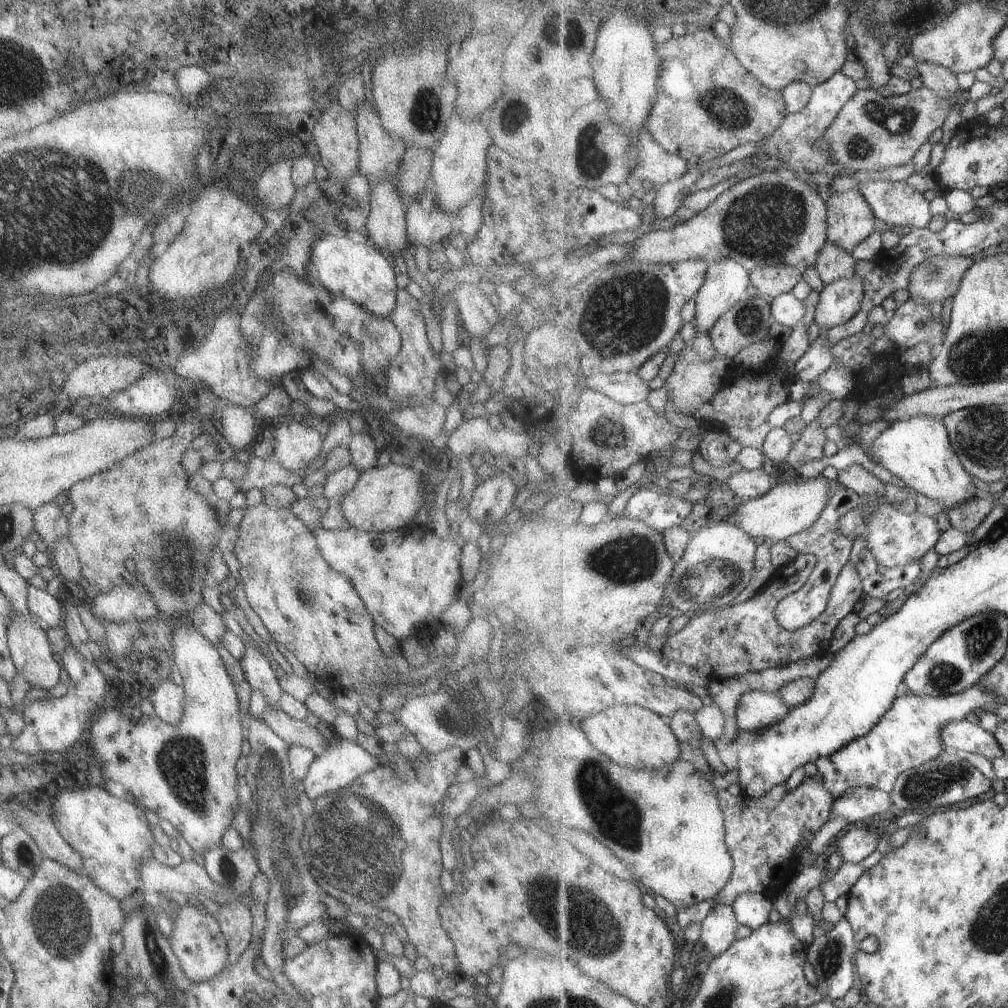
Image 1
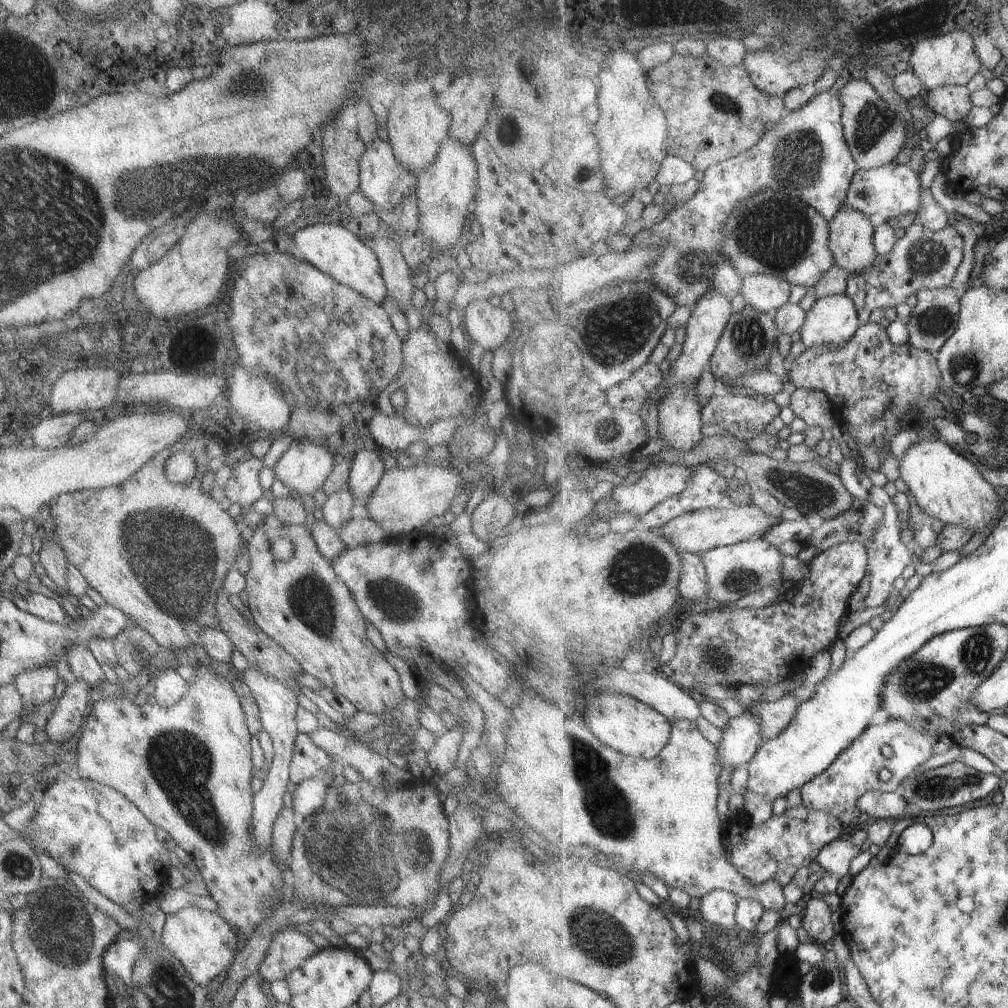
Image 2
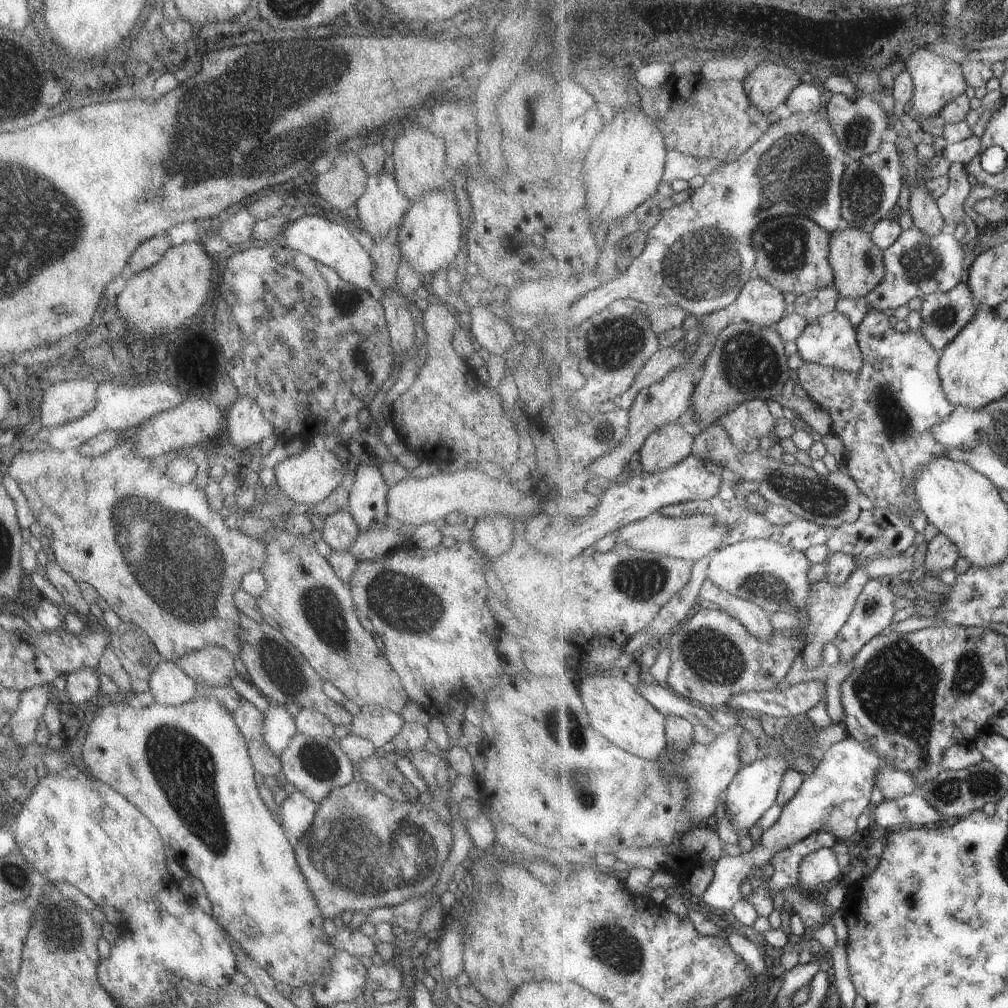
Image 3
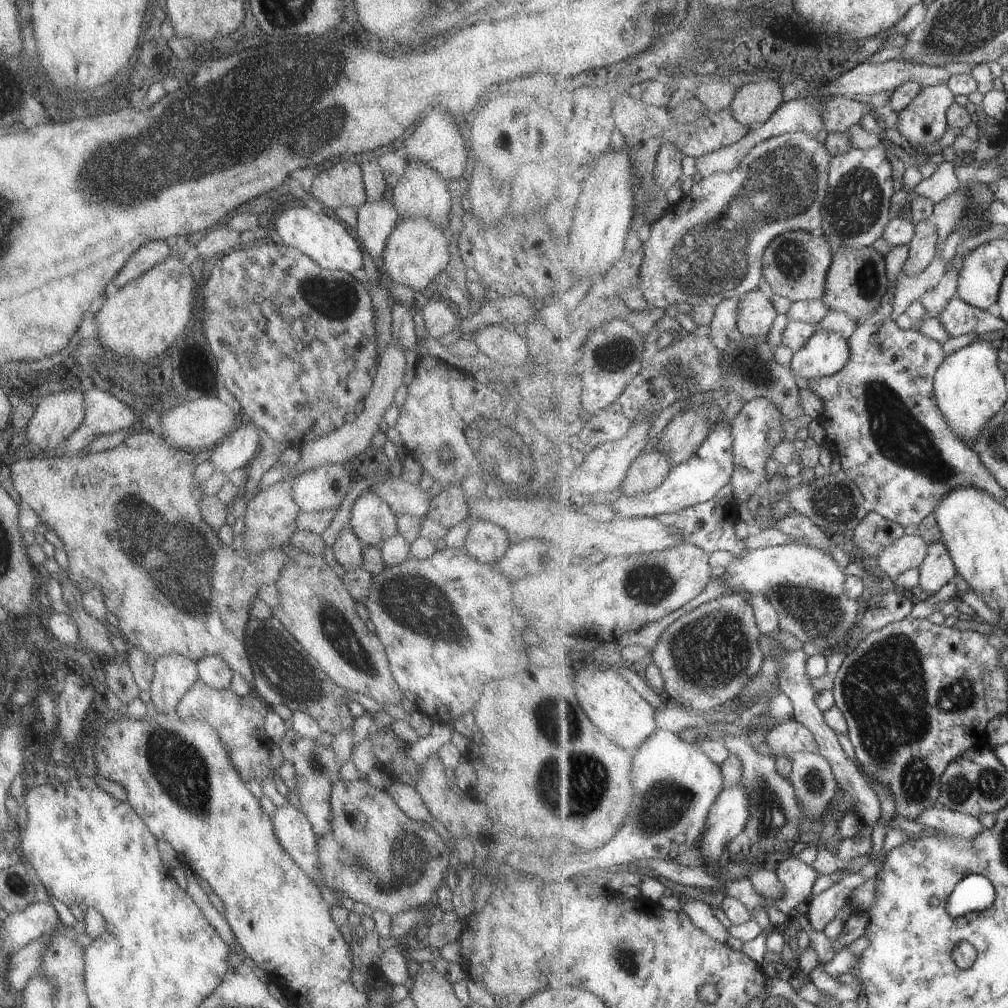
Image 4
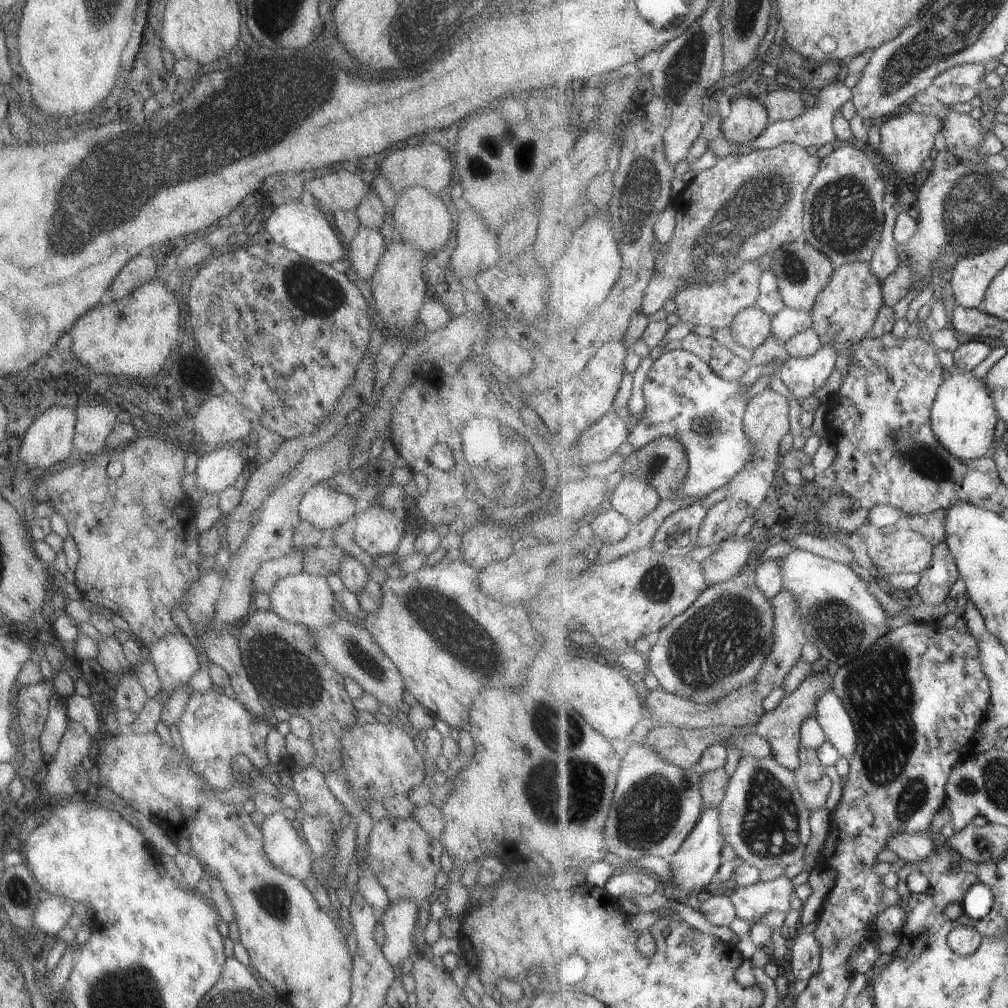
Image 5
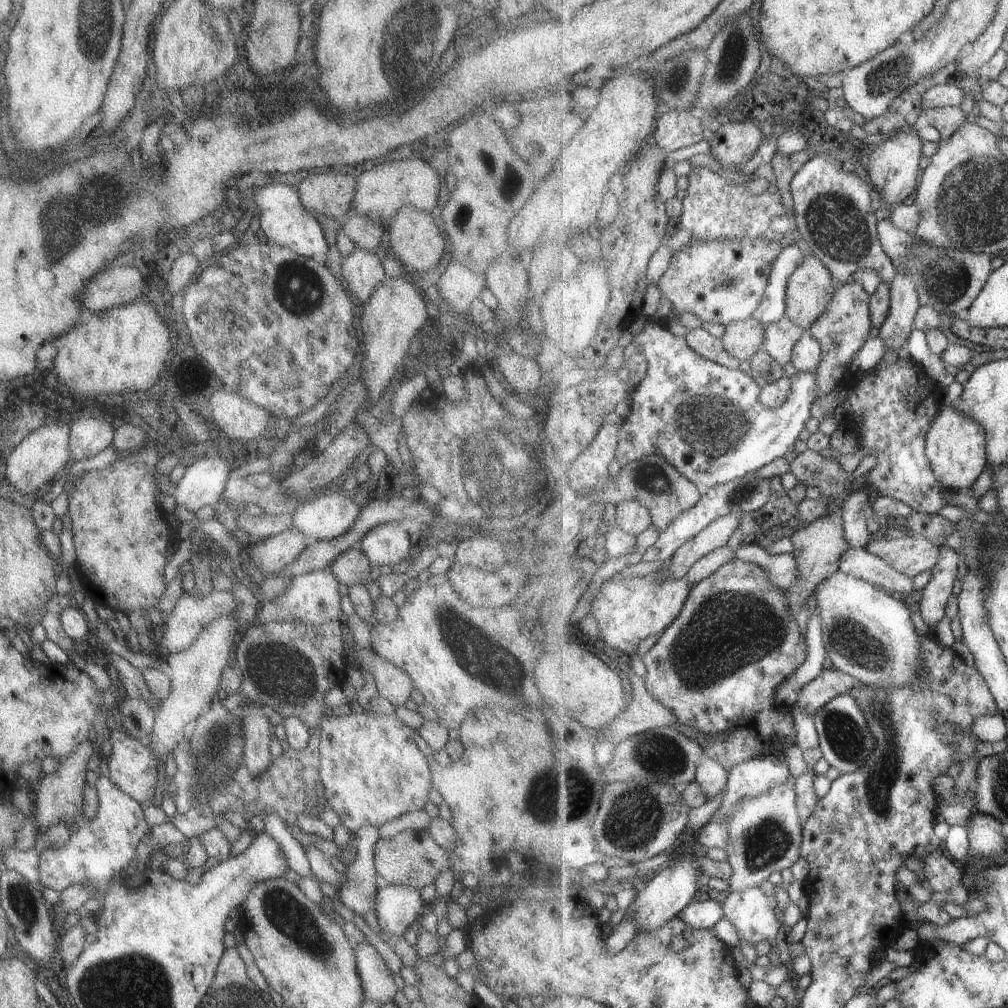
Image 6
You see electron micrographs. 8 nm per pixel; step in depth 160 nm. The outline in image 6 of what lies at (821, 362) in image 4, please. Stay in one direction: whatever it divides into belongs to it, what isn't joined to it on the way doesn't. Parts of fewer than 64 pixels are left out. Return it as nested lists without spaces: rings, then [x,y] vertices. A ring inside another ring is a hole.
[[[649,319],[644,329],[633,336],[631,343],[636,347],[636,352],[646,358],[647,371],[645,378],[632,392],[632,406],[620,426],[615,459],[621,467],[659,454],[706,492],[711,487],[728,484],[784,457],[801,436],[809,416],[812,416],[812,406],[819,392],[816,373],[799,371],[796,377],[791,377],[790,397],[785,404],[772,409],[758,401],[759,388],[753,376],[701,356],[689,346],[685,336],[675,336],[668,330],[665,322]]]

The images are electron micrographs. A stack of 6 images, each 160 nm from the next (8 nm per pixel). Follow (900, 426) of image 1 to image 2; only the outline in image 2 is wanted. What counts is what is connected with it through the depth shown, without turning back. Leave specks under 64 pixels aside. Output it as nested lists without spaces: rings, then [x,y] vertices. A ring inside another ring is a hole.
[[[943,440],[922,441],[911,445],[899,460],[899,472],[902,480],[907,484],[909,493],[915,503],[933,518],[943,521],[946,525],[964,526],[973,533],[994,531],[1000,521],[1002,504],[1005,498],[999,497],[995,486],[985,478],[982,470],[963,454],[956,451],[949,443]]]

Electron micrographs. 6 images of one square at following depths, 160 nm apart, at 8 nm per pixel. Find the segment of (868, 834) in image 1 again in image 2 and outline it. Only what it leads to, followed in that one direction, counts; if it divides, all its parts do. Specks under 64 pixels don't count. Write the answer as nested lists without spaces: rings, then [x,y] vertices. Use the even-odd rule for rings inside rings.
[[[843,836],[823,847],[815,860],[819,866],[842,877],[849,875],[851,860],[859,856],[865,846],[857,848],[847,839],[847,836]]]

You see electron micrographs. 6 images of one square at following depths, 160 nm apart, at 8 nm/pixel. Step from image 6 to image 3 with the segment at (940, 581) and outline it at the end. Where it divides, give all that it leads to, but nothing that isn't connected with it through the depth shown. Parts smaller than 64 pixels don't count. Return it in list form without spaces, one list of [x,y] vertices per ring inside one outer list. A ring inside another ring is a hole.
[[[939,533],[927,544],[925,574],[937,576],[939,572],[953,568],[959,560],[960,552],[957,545],[943,533]]]

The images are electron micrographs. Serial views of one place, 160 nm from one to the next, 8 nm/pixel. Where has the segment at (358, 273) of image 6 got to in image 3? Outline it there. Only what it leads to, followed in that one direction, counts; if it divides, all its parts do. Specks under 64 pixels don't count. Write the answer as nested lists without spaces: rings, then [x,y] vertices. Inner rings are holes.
[[[381,168],[380,173],[366,178],[365,188],[353,206],[362,231],[377,240],[399,226],[410,204],[394,178]]]

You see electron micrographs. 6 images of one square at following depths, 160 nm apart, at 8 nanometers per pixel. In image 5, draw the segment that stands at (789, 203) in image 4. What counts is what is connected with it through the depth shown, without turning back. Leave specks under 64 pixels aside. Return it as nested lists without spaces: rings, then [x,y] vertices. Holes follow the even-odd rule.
[[[785,143],[776,146],[774,149],[759,149],[758,152],[751,152],[747,155],[729,155],[722,157],[718,160],[715,166],[710,169],[696,173],[696,176],[685,185],[679,194],[672,199],[672,206],[675,208],[675,229],[673,229],[672,237],[665,241],[663,248],[657,253],[657,260],[655,260],[655,272],[659,271],[660,276],[653,279],[647,290],[645,291],[644,303],[642,306],[642,312],[645,315],[651,315],[653,312],[659,312],[665,302],[669,298],[673,299],[674,296],[683,289],[690,289],[695,285],[702,285],[712,283],[714,280],[726,277],[732,272],[735,272],[744,262],[750,260],[756,260],[763,254],[774,253],[782,246],[792,243],[799,238],[799,234],[805,230],[805,206],[806,206],[806,190],[809,189],[810,184],[814,181],[815,175],[818,173],[819,167],[822,164],[822,160],[819,159],[811,150],[803,148],[802,146]]]

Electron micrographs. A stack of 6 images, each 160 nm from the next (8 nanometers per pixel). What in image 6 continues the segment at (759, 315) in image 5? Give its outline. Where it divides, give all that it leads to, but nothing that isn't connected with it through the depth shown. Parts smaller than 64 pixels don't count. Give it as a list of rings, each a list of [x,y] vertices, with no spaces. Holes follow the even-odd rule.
[[[753,317],[732,322],[725,327],[724,347],[739,360],[751,359],[766,341],[766,326]]]

